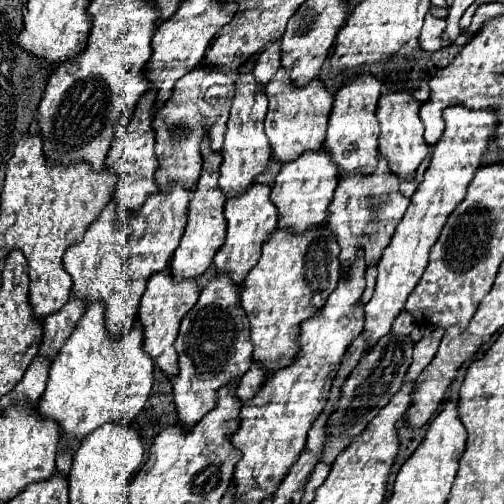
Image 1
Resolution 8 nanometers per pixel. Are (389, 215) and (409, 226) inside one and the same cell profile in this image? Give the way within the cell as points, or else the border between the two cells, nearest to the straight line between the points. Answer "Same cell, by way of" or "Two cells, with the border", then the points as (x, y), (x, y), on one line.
Two cells, with the border (376, 264), (382, 258), (383, 250), (391, 243), (391, 238), (409, 207), (410, 199)

